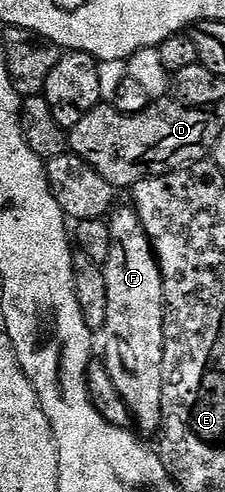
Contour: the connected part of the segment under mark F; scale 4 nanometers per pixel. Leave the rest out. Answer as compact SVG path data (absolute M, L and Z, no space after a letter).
M130 205L121 206L110 215L107 222L109 256L101 266L108 292L108 316L101 331L103 354L107 357L108 376L115 378L119 374L119 382L123 385L119 390L119 398L127 405L128 412L135 417L135 422L139 425L140 430L138 433L140 435L155 434L159 430L159 425L164 425L165 422L163 416L163 399L165 397L165 391L163 391L163 382L165 383L163 368L163 277L159 271L159 262L155 259L155 249L151 247L151 241L137 216L137 212Z

